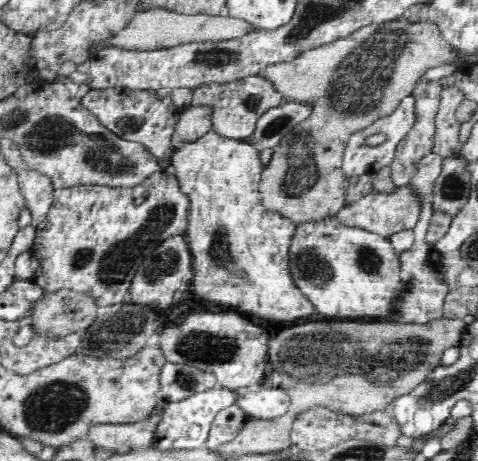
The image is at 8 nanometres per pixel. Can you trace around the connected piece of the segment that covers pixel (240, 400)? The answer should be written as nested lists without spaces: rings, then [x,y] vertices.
[[[259,388],[234,389],[233,402],[250,415],[253,420],[272,419],[284,415],[292,407],[291,397],[280,388],[259,390]]]

